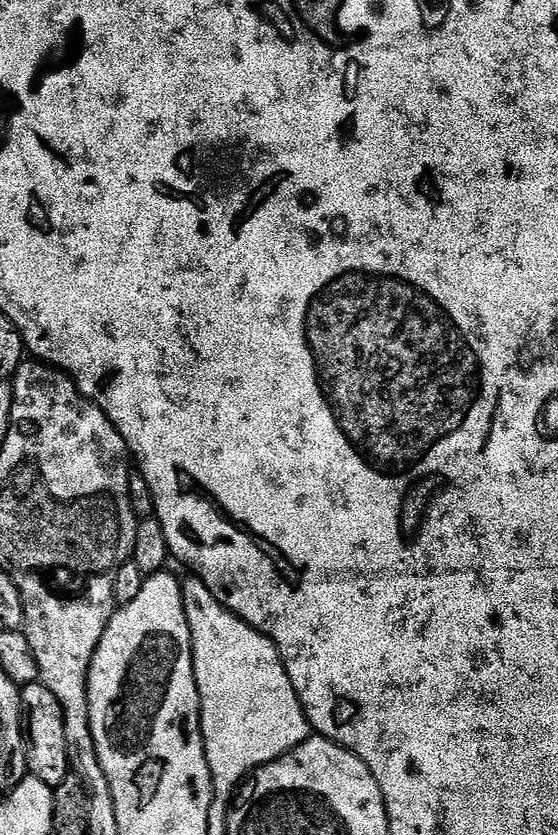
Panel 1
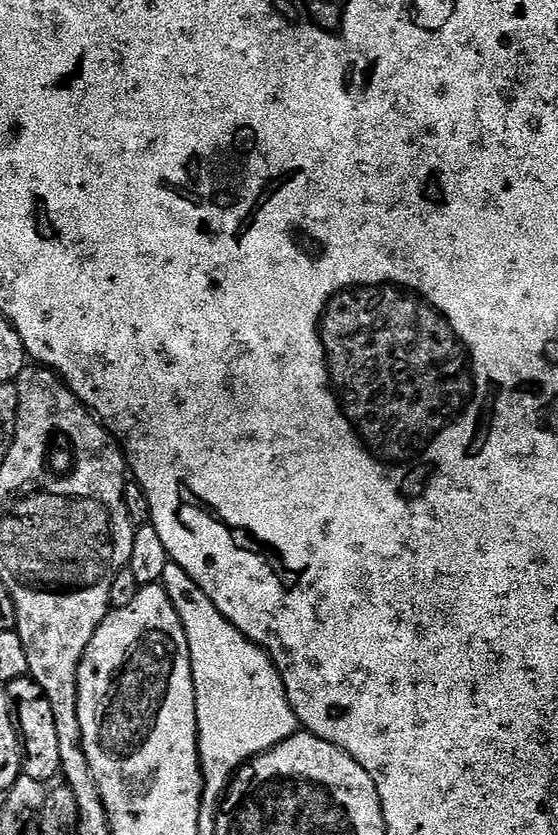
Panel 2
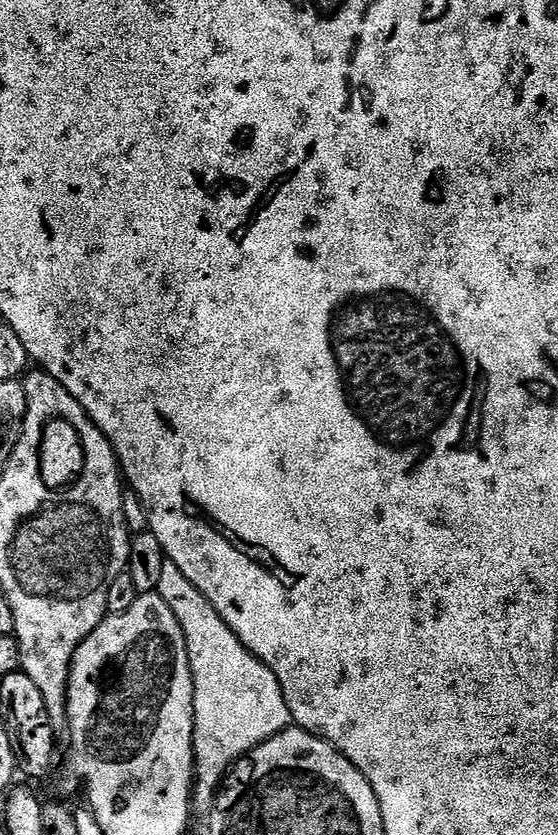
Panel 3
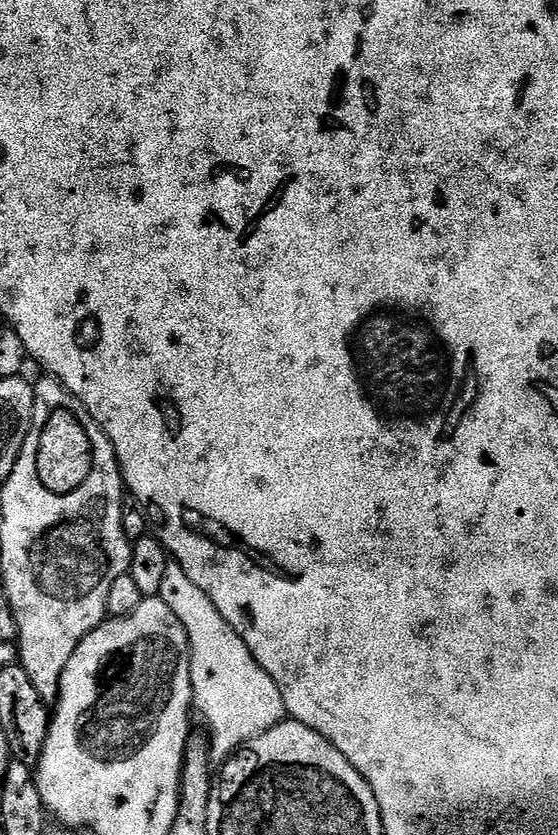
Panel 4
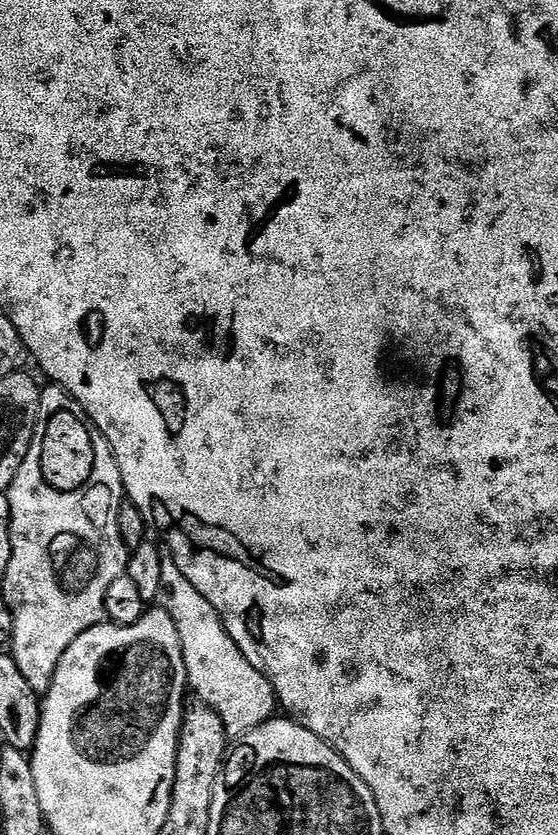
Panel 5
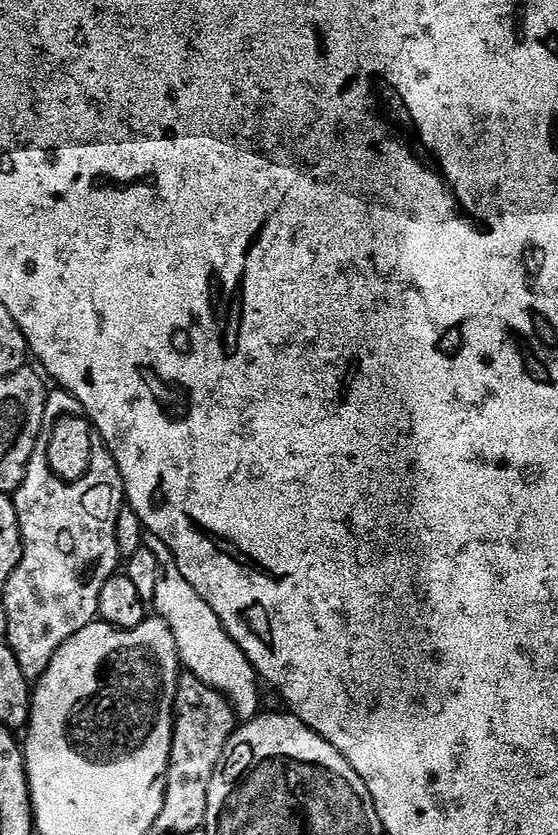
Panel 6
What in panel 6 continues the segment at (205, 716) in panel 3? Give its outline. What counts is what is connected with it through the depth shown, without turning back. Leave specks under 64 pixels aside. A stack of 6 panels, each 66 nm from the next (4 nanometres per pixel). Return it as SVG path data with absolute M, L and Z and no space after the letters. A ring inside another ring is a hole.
M149 535L146 546L150 554L158 558L158 590L154 590L154 598L151 603L156 607L155 615L170 626L174 634L176 649L180 655L181 665L191 675L197 676L206 686L218 690L232 703L232 711L236 714L237 721L247 722L253 720L261 711L260 688L261 681L256 674L256 667L242 654L242 650L230 638L230 634L222 626L218 614L202 602L198 590L182 578L182 570L174 562L174 554L157 536Z

